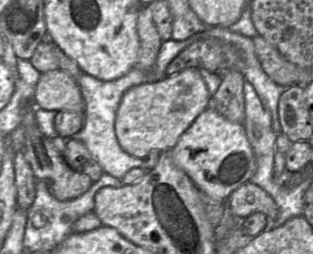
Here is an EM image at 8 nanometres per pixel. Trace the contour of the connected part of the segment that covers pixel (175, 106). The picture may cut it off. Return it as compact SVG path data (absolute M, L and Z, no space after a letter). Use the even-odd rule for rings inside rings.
M195 67L131 87L121 100L115 120L119 145L129 155L142 159L152 150L171 150L195 119L209 107L210 97L200 70Z

